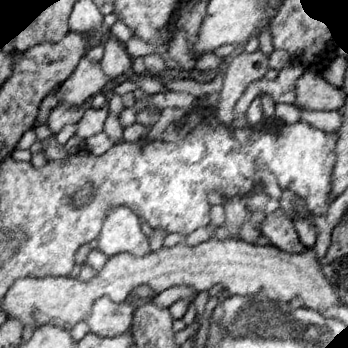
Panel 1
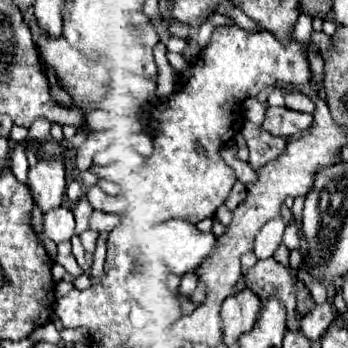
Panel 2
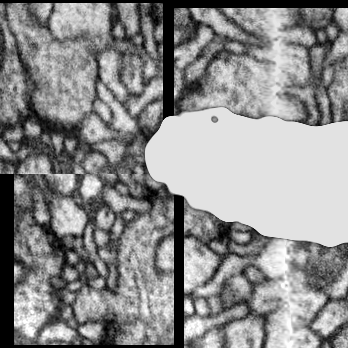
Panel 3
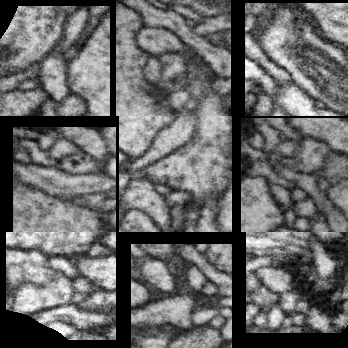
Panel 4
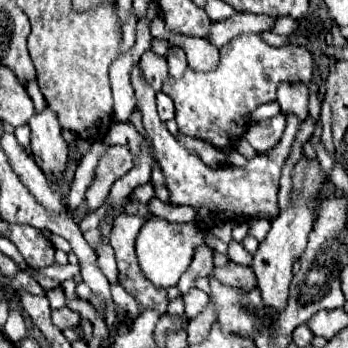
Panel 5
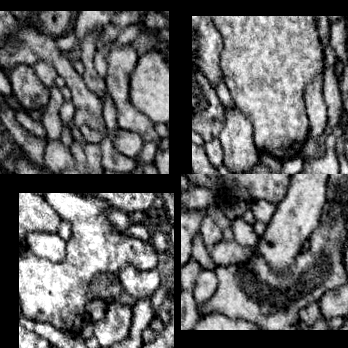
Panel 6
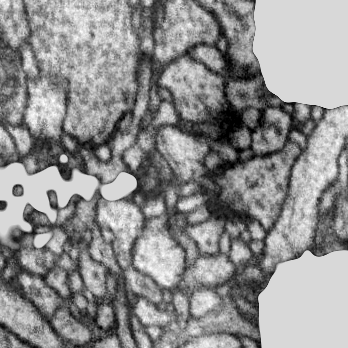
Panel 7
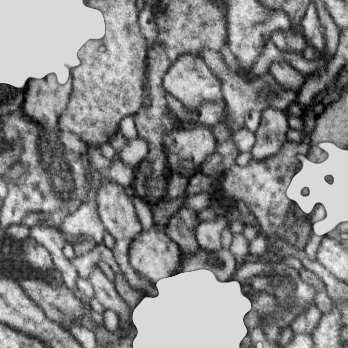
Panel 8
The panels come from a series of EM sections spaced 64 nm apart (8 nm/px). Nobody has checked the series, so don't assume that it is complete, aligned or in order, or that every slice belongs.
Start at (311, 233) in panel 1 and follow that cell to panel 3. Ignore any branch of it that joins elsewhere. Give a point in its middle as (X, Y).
(290, 109)

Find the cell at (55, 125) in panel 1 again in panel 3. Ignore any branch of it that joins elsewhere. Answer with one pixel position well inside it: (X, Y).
(69, 220)

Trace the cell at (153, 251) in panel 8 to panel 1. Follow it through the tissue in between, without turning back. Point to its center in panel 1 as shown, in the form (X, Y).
(121, 231)

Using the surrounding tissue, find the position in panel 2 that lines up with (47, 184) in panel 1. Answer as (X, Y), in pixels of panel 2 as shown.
(102, 286)

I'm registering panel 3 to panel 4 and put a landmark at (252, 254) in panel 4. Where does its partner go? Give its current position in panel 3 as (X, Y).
(124, 275)

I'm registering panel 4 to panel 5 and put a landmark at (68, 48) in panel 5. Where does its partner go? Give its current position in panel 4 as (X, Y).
(29, 231)

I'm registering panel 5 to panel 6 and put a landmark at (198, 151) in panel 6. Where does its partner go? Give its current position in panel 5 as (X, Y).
(6, 136)

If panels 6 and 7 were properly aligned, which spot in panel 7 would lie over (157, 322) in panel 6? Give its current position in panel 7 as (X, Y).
(312, 129)

